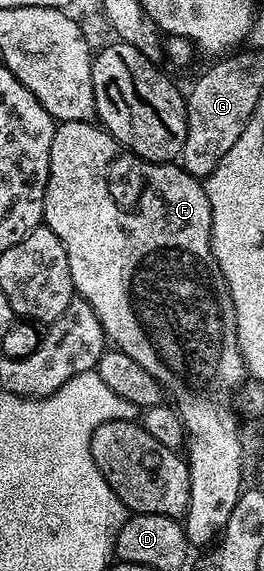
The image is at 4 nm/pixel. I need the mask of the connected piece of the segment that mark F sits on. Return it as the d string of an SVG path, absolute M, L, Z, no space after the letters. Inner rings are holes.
M62 122L54 129L53 139L51 140L51 160L49 161L49 179L47 180L47 188L45 189L45 213L43 215L43 222L44 225L51 228L51 232L55 232L55 236L59 236L59 240L63 240L63 248L67 248L67 268L71 268L71 280L73 281L74 291L76 291L84 302L91 304L95 316L99 316L99 324L103 324L103 332L105 333L106 339L108 339L116 349L122 350L127 356L131 356L131 360L135 360L135 364L147 368L147 372L151 372L151 376L155 376L155 380L161 385L166 395L168 395L170 399L174 398L172 401L175 403L175 409L184 426L184 433L187 435L187 449L189 448L189 454L187 453L187 461L189 463L189 507L186 508L183 515L186 540L188 545L193 548L195 548L195 546L205 545L205 547L208 547L210 543L224 531L227 520L231 520L231 512L235 508L235 504L239 500L243 489L243 483L241 483L241 426L237 423L239 414L235 409L234 396L238 387L246 381L247 367L245 365L245 357L241 355L239 340L237 339L237 317L235 316L233 301L231 300L231 292L227 288L227 280L223 276L223 272L219 268L219 264L215 260L213 249L211 248L211 204L207 200L207 192L205 191L202 179L188 174L184 166L180 164L174 164L173 162L149 162L145 158L140 158L138 154L132 154L130 150L126 150L125 147L117 143L104 128L93 122Z

